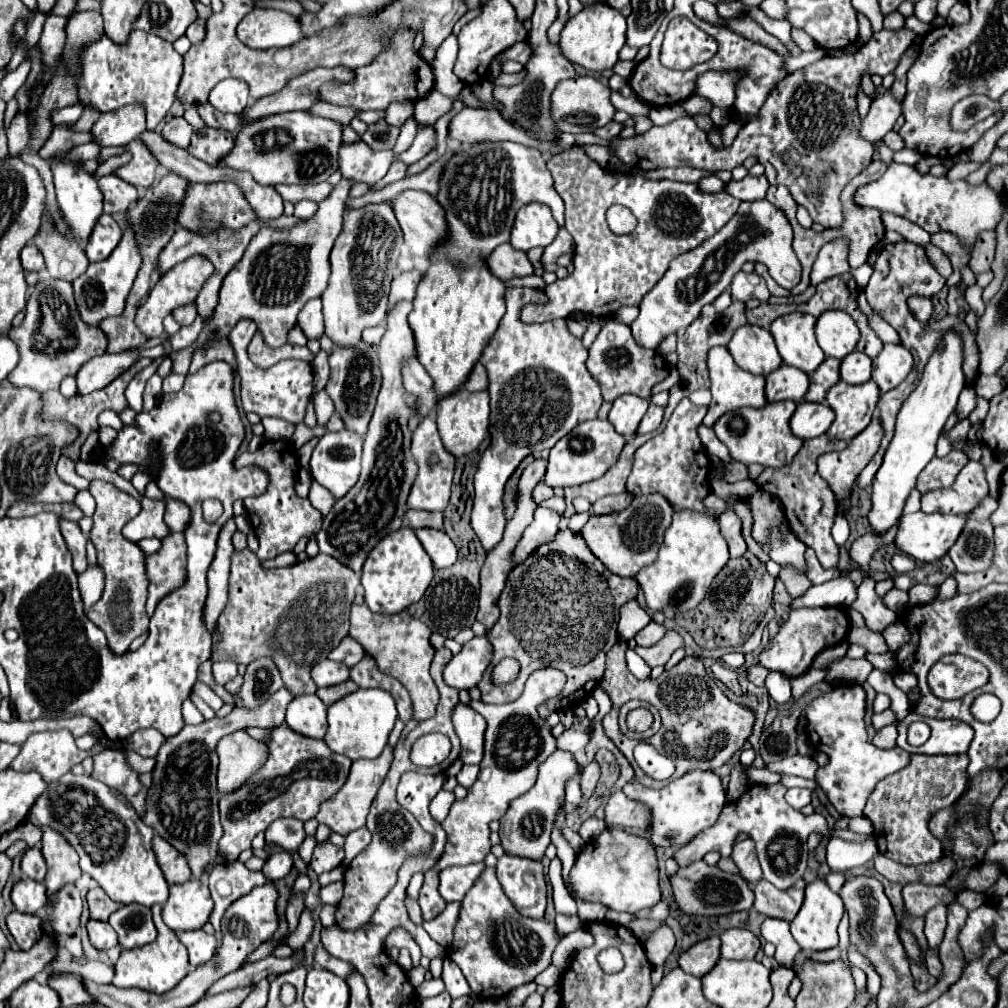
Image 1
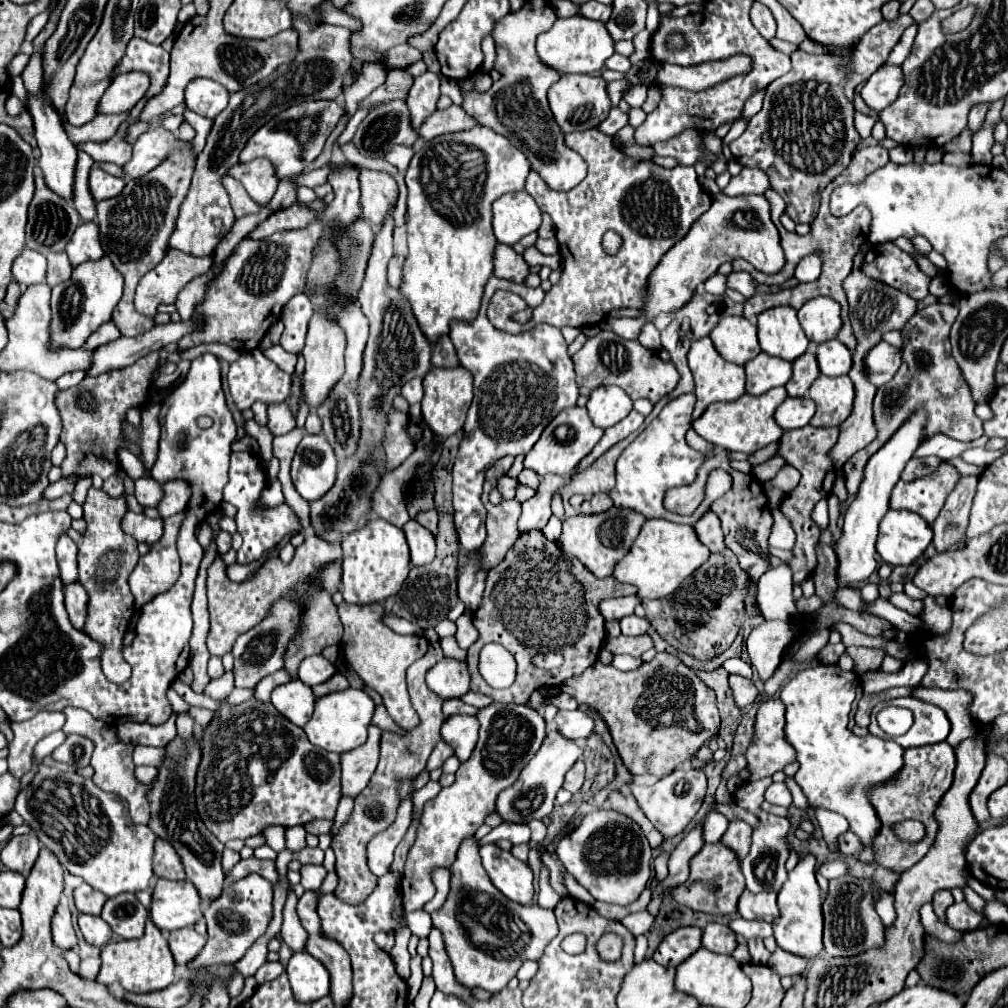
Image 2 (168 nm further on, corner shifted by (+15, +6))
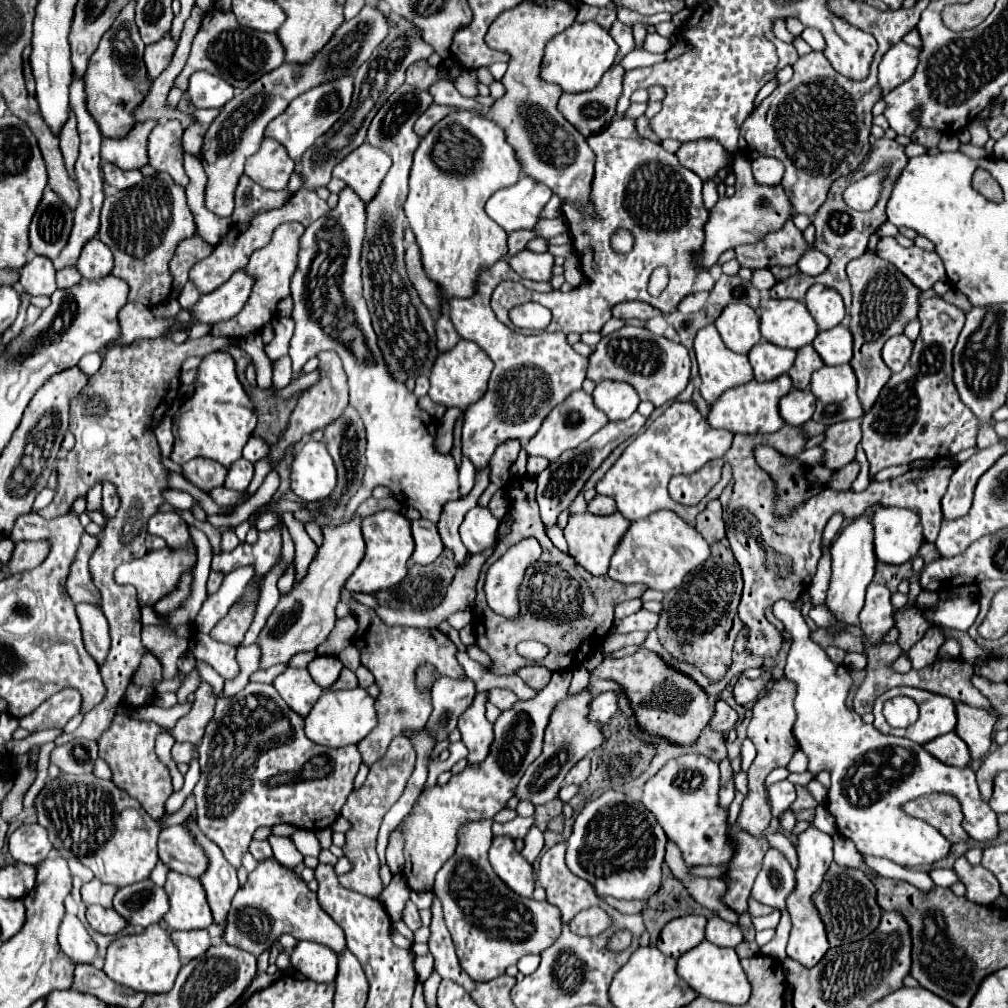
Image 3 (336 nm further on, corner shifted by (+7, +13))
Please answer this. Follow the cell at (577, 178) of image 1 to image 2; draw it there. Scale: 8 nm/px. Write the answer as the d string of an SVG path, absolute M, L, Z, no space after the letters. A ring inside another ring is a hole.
M585 129L585 131L573 131L565 133L565 145L569 145L573 151L577 151L589 165L587 177L573 187L571 191L555 191L545 181L541 175L535 171L529 173L527 177L527 193L537 201L539 209L549 213L553 223L555 223L555 235L559 243L561 257L563 257L563 273L557 285L553 285L545 293L545 301L533 311L533 317L527 323L519 323L513 319L515 313L525 309L525 301L519 295L507 293L507 291L497 291L489 303L489 321L507 333L519 333L523 331L523 325L539 325L539 323L549 323L555 327L571 325L571 327L583 327L583 325L595 325L601 323L611 309L615 307L633 307L639 309L643 307L643 289L647 285L647 277L651 269L659 263L663 253L667 253L679 239L683 239L689 231L689 227L711 207L711 197L707 191L697 181L697 173L693 167L657 167L651 161L637 161L637 159L625 159L621 153L613 147L613 141L609 135L597 131L597 129ZM607 229L613 229L617 235L621 235L623 243L617 251L617 255L609 255L603 249L603 235Z

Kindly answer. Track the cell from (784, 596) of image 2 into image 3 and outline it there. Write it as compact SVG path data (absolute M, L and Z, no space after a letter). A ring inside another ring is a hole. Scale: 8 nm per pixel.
M779 600L773 604L773 612L785 624L785 628L793 634L793 644L791 644L787 664L785 664L785 676L797 684L797 698L795 698L797 722L793 726L793 734L799 742L799 748L809 758L809 770L813 774L819 774L821 770L831 772L827 810L835 818L837 832L841 836L853 840L861 854L881 856L881 858L887 858L887 860L899 864L903 868L931 866L949 854L951 842L939 830L929 826L925 820L909 816L907 812L903 812L903 804L909 800L921 798L925 794L945 792L945 794L951 794L959 800L961 812L963 812L965 832L977 842L993 842L999 836L997 814L981 798L977 782L975 782L975 772L971 768L947 766L947 764L939 762L935 756L931 756L923 746L917 746L915 742L911 742L907 738L885 736L879 730L875 730L871 724L865 724L857 712L853 712L845 706L847 692L853 684L849 670L845 670L843 664L831 662L827 658L825 650L811 640L811 634L807 632L807 624L801 616L801 610L795 608L793 602L789 602L789 600Z

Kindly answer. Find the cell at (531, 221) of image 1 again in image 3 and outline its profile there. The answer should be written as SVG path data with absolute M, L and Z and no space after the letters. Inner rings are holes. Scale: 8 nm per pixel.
M521 176L517 184L497 190L487 200L485 210L509 234L515 230L533 228L551 194L553 192L545 184L529 176Z

